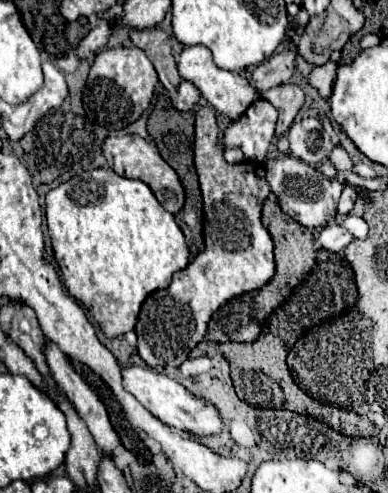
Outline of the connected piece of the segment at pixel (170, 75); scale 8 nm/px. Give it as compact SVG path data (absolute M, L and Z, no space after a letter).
M150 28L150 30L132 30L130 32L130 40L136 48L144 50L146 56L150 58L150 62L154 64L160 82L170 88L178 88L180 84L180 74L172 56L172 48L170 48L170 36L160 30L160 28Z

